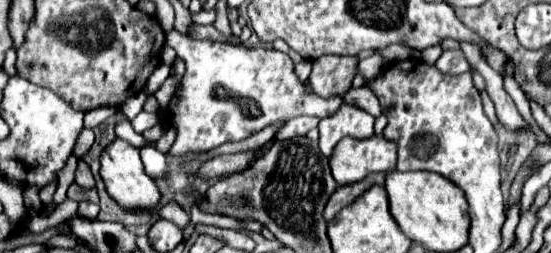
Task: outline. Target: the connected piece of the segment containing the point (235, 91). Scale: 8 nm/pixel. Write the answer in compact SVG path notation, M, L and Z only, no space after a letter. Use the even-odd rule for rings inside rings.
M174 28L166 32L166 44L186 62L180 90L172 96L164 114L164 122L176 128L172 156L202 154L226 142L240 142L276 120L290 120L302 114L326 118L342 104L340 96L320 98L306 94L306 84L296 78L292 60L278 50L194 40Z

